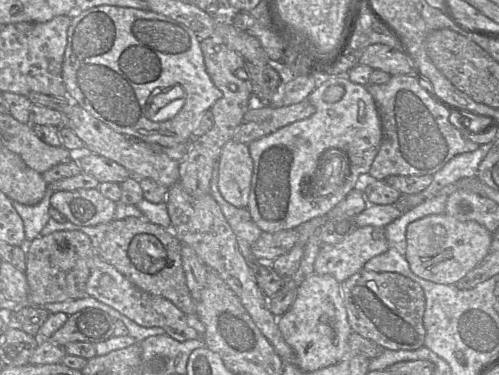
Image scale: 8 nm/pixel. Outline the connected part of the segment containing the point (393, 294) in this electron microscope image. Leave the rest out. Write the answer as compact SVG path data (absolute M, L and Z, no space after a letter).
M362 268L341 283L341 294L353 332L390 350L416 350L424 346L425 295L417 282L400 273Z

